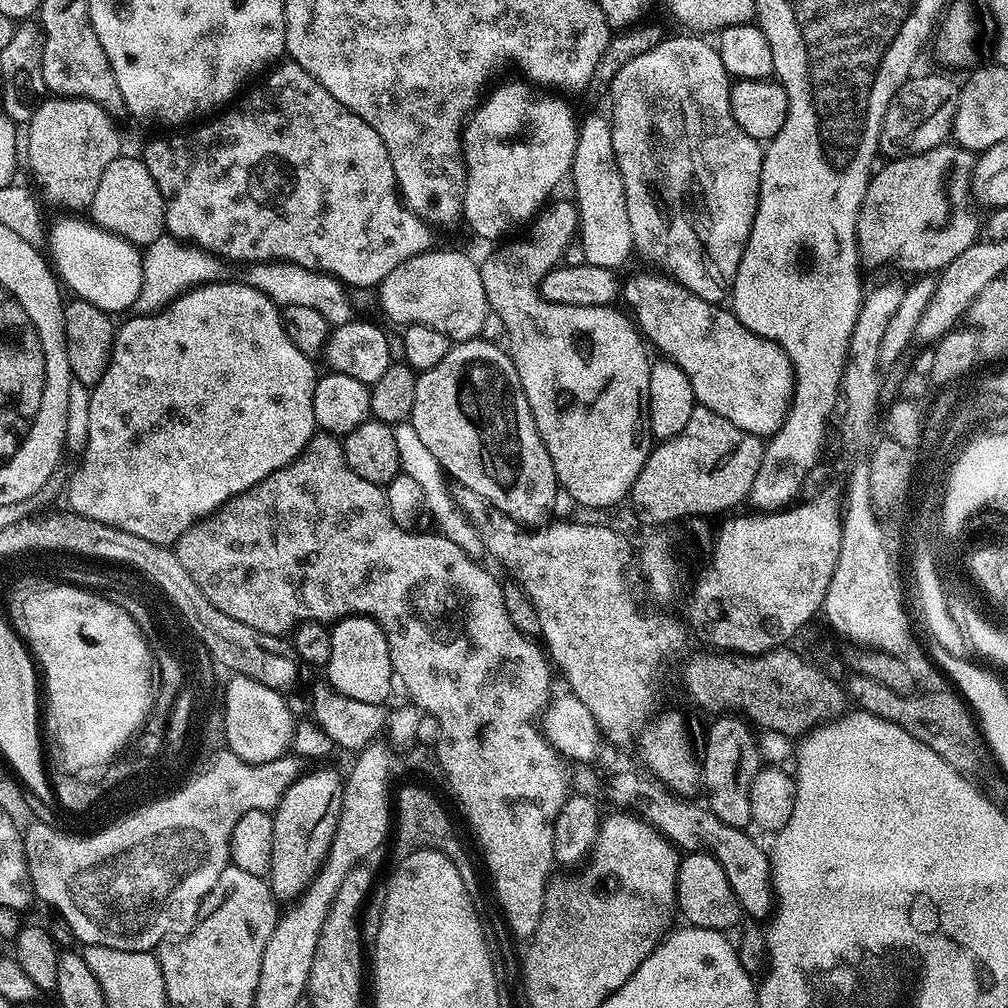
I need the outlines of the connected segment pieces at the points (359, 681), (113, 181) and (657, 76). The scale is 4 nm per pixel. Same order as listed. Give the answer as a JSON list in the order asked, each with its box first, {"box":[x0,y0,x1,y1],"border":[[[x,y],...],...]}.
[{"box":[326,616,394,705],"border":[[[345,616],[330,628],[330,658],[326,665],[327,683],[346,698],[358,698],[358,702],[383,705],[392,692],[394,673],[390,662],[390,650],[386,634],[371,616]]]},{"box":[90,154,166,246],"border":[[[122,154],[106,168],[98,190],[94,190],[90,211],[91,219],[101,228],[137,246],[153,244],[166,232],[162,194],[154,178],[150,178],[150,170],[146,170],[143,159],[136,157],[135,160],[128,154]]]},{"box":[610,34,764,304],"border":[[[684,34],[688,36],[672,36],[667,40],[667,38],[661,39],[653,48],[646,50],[646,54],[638,54],[638,58],[630,58],[630,62],[626,62],[626,66],[622,66],[622,70],[618,70],[618,74],[614,79],[612,79],[610,85],[610,93],[612,92],[612,112],[610,111],[610,121],[612,125],[613,132],[613,150],[616,155],[616,164],[620,168],[622,182],[625,188],[625,198],[626,198],[626,209],[630,218],[630,234],[632,235],[632,243],[634,245],[635,251],[641,252],[642,255],[646,256],[648,259],[653,260],[659,269],[662,269],[667,275],[671,276],[672,279],[679,282],[683,288],[688,288],[694,294],[698,294],[698,298],[703,300],[709,300],[712,304],[720,304],[721,302],[727,301],[729,299],[732,283],[734,278],[738,274],[738,262],[742,258],[744,253],[744,247],[746,242],[750,238],[750,230],[752,229],[752,223],[756,217],[756,208],[760,205],[760,175],[762,174],[762,162],[764,161],[764,153],[762,151],[761,145],[754,138],[750,138],[742,130],[742,126],[738,126],[738,122],[734,120],[734,114],[732,113],[732,106],[730,104],[730,96],[732,94],[733,81],[730,79],[726,66],[722,66],[722,58],[720,57],[719,51],[715,47],[712,48],[707,44],[707,39],[701,38],[696,34]]]}]

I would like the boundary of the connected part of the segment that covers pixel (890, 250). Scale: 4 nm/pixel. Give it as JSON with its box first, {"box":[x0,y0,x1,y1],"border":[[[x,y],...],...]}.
{"box":[856,142,982,274],"border":[[[945,142],[934,146],[925,152],[913,152],[911,154],[900,154],[895,158],[889,159],[885,168],[877,167],[873,171],[866,190],[866,198],[860,207],[860,218],[856,224],[856,240],[860,243],[860,258],[865,265],[868,264],[872,268],[876,268],[879,264],[888,264],[891,260],[896,260],[896,264],[904,272],[916,272],[912,274],[936,274],[939,273],[950,262],[954,262],[958,258],[958,254],[962,254],[962,250],[966,250],[972,244],[975,244],[982,232],[982,216],[976,213],[976,208],[972,205],[974,201],[974,173],[976,170],[977,157],[968,148],[962,148],[955,142]]]}

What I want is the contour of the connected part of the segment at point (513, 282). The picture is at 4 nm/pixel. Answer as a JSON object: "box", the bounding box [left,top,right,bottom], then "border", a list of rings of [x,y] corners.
{"box":[479,199,653,508],"border":[[[571,199],[556,200],[545,203],[544,207],[536,213],[534,219],[527,225],[524,237],[517,244],[501,243],[497,252],[492,252],[483,261],[479,261],[482,287],[488,299],[488,307],[494,316],[504,323],[504,328],[508,331],[508,344],[506,351],[514,362],[514,370],[518,370],[518,382],[522,382],[522,390],[526,394],[526,402],[530,402],[530,414],[534,414],[534,422],[546,450],[550,454],[550,462],[554,466],[556,483],[561,489],[568,491],[568,496],[572,500],[577,500],[584,508],[612,508],[619,500],[629,499],[634,482],[642,470],[642,466],[653,455],[652,431],[648,425],[648,399],[650,398],[650,370],[653,361],[648,360],[649,349],[646,341],[640,335],[635,323],[623,311],[616,309],[616,306],[605,306],[595,308],[594,306],[566,306],[565,304],[555,304],[546,302],[540,297],[538,289],[540,280],[551,268],[557,267],[563,261],[564,254],[568,250],[569,244],[577,239],[580,226],[579,210]]]}

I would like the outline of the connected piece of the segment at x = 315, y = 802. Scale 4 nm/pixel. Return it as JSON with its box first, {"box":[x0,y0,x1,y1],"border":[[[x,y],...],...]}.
{"box":[270,768,344,902],"border":[[[316,768],[313,772],[305,771],[286,790],[280,805],[274,809],[272,825],[274,826],[274,842],[272,843],[272,870],[270,883],[272,895],[280,902],[291,902],[308,888],[308,883],[316,876],[320,863],[330,850],[330,842],[334,838],[334,830],[338,822],[338,814],[342,806],[342,790],[344,780],[332,768]]]}

